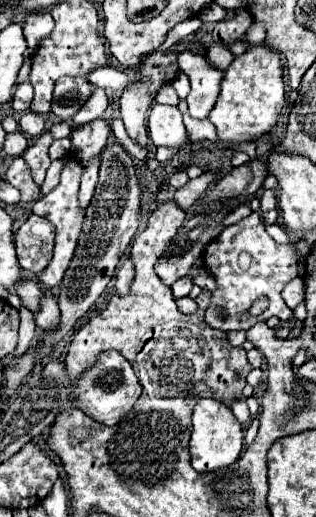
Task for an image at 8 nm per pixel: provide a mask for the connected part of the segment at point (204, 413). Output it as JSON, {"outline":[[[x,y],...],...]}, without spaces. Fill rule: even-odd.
{"outline":[[[199,399],[193,409],[193,431],[189,441],[191,465],[195,471],[215,471],[237,461],[243,449],[243,427],[231,413],[229,405],[215,399]]]}

